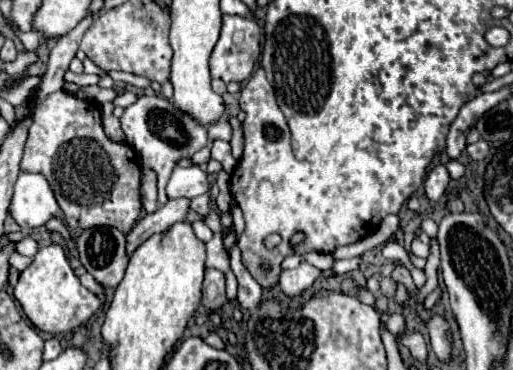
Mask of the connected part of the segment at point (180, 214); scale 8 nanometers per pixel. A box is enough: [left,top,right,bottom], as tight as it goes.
[127,198,191,256]

